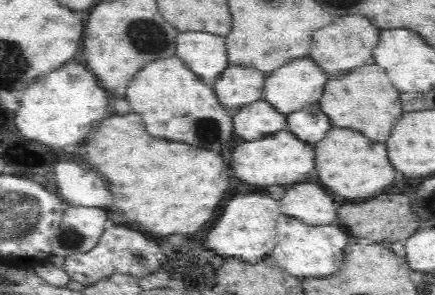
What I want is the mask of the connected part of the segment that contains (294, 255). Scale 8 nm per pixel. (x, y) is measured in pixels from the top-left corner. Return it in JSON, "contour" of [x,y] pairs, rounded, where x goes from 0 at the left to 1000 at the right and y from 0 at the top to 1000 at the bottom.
{"contour":[[[651,732],[637,753],[637,834],[618,868],[667,932],[685,942],[745,942],[775,922],[793,875],[793,834],[802,803],[779,766],[706,766],[692,746],[674,746],[669,732]]]}

